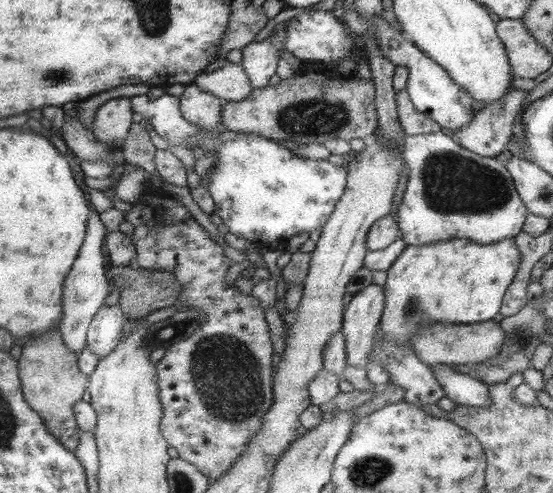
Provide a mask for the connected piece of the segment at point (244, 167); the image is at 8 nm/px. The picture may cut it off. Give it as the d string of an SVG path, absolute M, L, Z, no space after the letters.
M164 92L154 100L148 99L146 95L128 97L132 105L133 112L141 114L142 119L150 124L150 128L166 141L169 146L186 146L184 142L194 142L192 151L194 158L199 158L203 153L214 154L214 165L210 171L210 181L208 181L208 192L212 197L213 204L210 207L212 212L221 218L223 226L227 232L246 239L248 242L259 244L261 247L267 246L274 240L285 242L298 232L316 230L324 226L332 210L336 206L338 199L344 194L348 172L345 165L334 166L328 160L309 160L295 156L274 144L267 137L256 133L243 133L242 136L228 141L220 141L218 134L226 132L227 128L218 123L216 131L204 131L202 128L194 127L194 124L187 121L180 111L180 101L177 96Z

